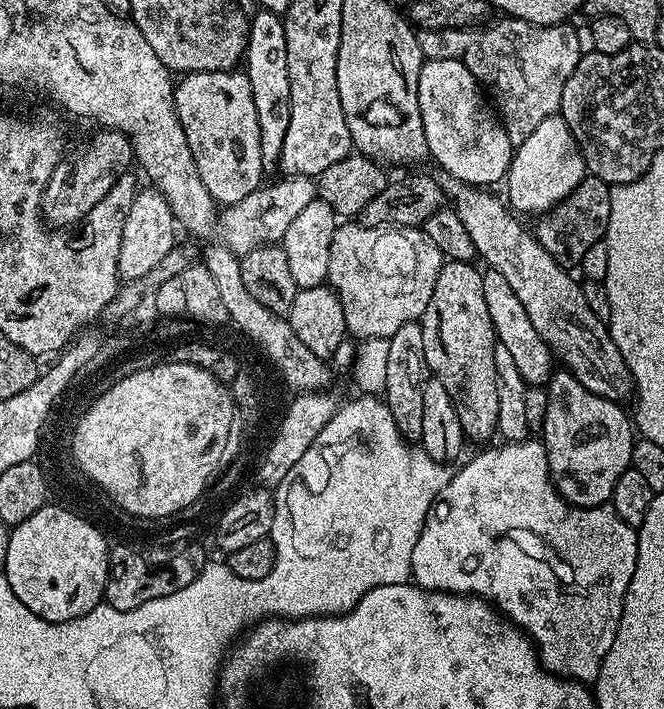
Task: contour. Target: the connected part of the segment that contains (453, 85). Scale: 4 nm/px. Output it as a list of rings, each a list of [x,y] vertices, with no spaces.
[[[425,60],[418,74],[418,110],[422,110],[422,130],[426,130],[428,155],[440,163],[440,172],[467,184],[496,186],[505,179],[512,161],[514,145],[506,134],[500,117],[486,99],[479,80],[457,60]]]

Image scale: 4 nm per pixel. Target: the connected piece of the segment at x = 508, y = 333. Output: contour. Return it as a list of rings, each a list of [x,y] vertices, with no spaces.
[[[494,270],[484,272],[482,278],[482,294],[486,294],[486,310],[490,310],[490,322],[496,331],[499,344],[506,346],[506,350],[513,356],[514,363],[518,366],[518,374],[522,374],[527,385],[547,385],[553,371],[554,353],[543,338],[534,330],[534,322],[530,322],[530,314],[518,302],[514,290],[510,290],[510,282],[502,278]]]

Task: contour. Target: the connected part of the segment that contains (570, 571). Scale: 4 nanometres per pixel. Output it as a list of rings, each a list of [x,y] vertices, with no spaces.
[[[529,438],[504,442],[501,445],[501,448],[488,448],[485,452],[478,453],[465,468],[454,472],[448,485],[436,495],[432,509],[418,534],[418,542],[414,542],[411,579],[418,587],[431,592],[455,592],[457,596],[478,596],[481,600],[488,601],[501,616],[515,624],[532,641],[536,655],[540,657],[540,667],[553,676],[562,676],[566,680],[595,682],[600,673],[600,664],[606,654],[610,654],[610,646],[614,646],[614,638],[618,634],[618,626],[624,613],[624,596],[634,578],[638,562],[637,529],[627,524],[608,504],[599,504],[596,508],[569,506],[552,484],[552,476],[548,473],[548,451],[539,439]]]

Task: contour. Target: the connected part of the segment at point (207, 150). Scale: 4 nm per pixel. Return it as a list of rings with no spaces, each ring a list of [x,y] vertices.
[[[243,70],[189,72],[181,80],[184,81],[181,84],[179,81],[174,88],[176,117],[180,119],[180,125],[186,134],[186,142],[198,166],[198,174],[217,205],[227,206],[234,202],[242,202],[246,194],[261,187],[266,176],[262,166],[262,146],[258,134],[258,110],[254,110],[254,94],[250,90],[248,74]]]

